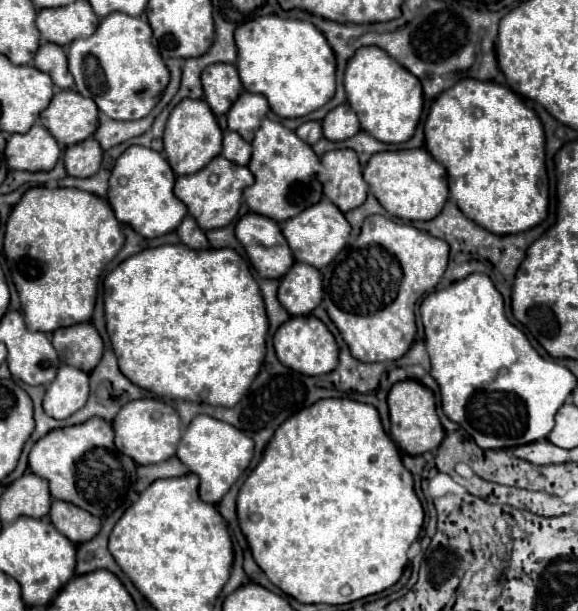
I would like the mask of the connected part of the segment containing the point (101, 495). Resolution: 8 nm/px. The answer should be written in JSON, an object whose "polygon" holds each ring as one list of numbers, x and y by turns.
{"polygon":[[89,418,87,422,77,424,77,426,51,430,43,438,39,438,29,452,29,468,37,476,41,476,49,482,49,490,51,490,53,498,71,502,71,504,75,504,75,506,79,506,79,508,83,508,89,514,99,516,99,518,105,518,115,506,119,506,125,500,131,486,135,484,135,468,137,466,133,462,133,474,131,474,129,462,131,460,127,456,121,456,115,450,115,446,113,446,113,426,109,422,105,422,103,418]]}

